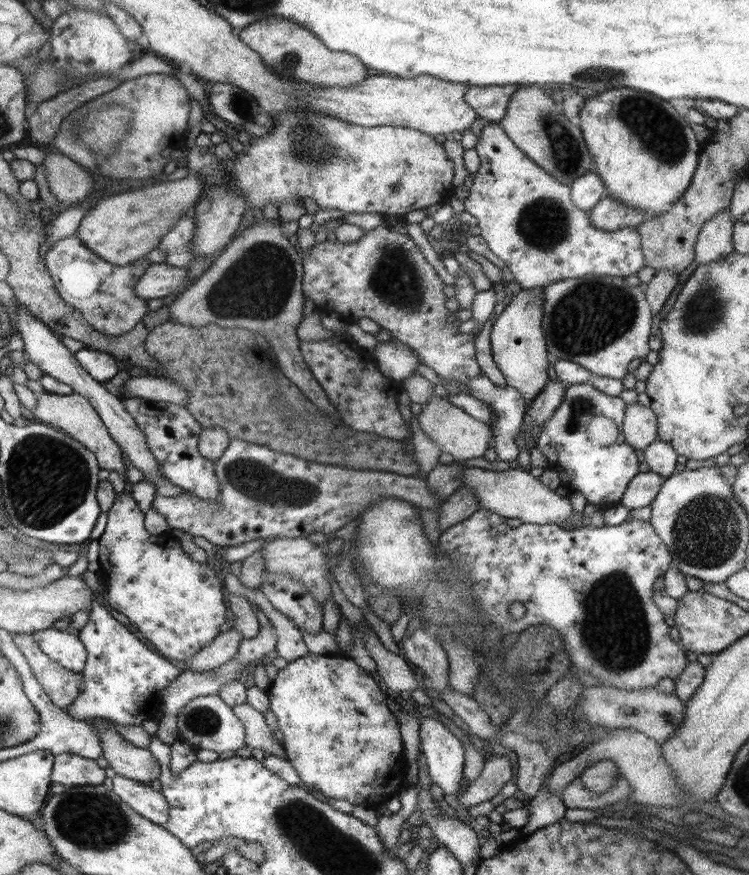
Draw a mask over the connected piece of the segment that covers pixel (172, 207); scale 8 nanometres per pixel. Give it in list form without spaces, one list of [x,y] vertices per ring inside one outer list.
[[[190,169],[184,179],[148,184],[136,192],[111,194],[84,214],[78,225],[77,238],[88,250],[117,267],[145,258],[157,248],[161,236],[172,228],[179,216],[191,212],[203,195],[205,184],[200,177]]]

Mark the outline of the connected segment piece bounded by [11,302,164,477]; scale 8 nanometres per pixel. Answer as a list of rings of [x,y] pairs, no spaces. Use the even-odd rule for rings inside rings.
[[[16,303],[17,314],[14,317],[15,324],[11,324],[11,330],[16,330],[24,342],[23,354],[26,359],[35,364],[42,370],[43,374],[52,375],[52,378],[59,380],[62,384],[71,386],[76,394],[82,395],[94,407],[94,410],[100,415],[103,423],[106,425],[109,435],[120,446],[128,460],[132,462],[138,470],[144,474],[154,474],[154,476],[163,476],[159,469],[156,459],[149,452],[145,443],[144,433],[137,427],[132,416],[126,412],[123,401],[119,396],[112,395],[106,389],[105,384],[94,380],[88,372],[82,368],[82,365],[76,360],[74,353],[69,351],[62,337],[56,333],[44,321],[41,321],[36,315],[31,313],[22,303]]]

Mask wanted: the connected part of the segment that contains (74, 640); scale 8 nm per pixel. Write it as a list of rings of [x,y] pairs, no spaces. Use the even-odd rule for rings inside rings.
[[[55,627],[34,632],[37,645],[52,660],[72,672],[83,672],[88,651],[75,632],[57,630]]]

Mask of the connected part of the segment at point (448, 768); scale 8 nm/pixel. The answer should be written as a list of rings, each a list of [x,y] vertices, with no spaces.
[[[423,717],[419,724],[421,748],[433,784],[440,786],[444,795],[456,795],[465,763],[462,743],[440,719]]]

